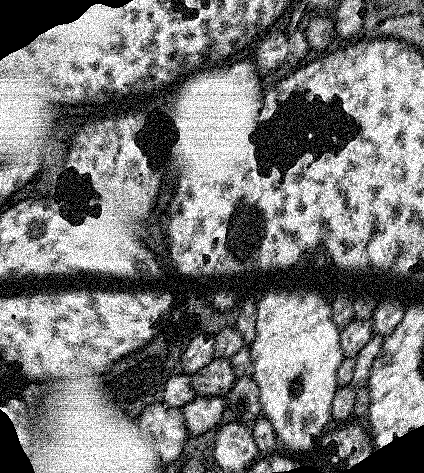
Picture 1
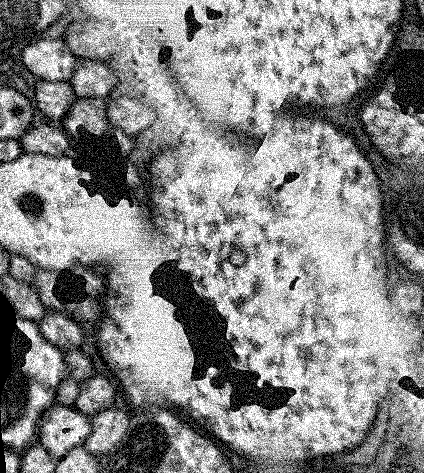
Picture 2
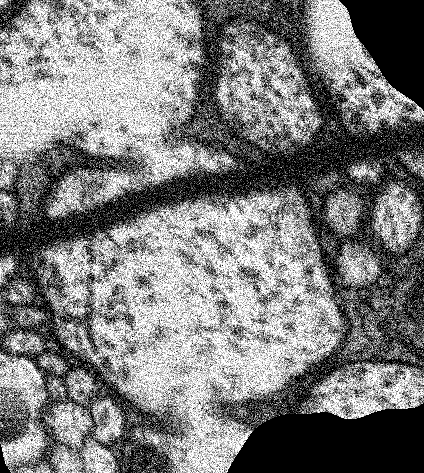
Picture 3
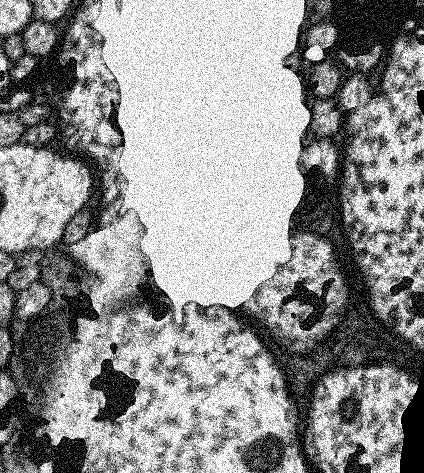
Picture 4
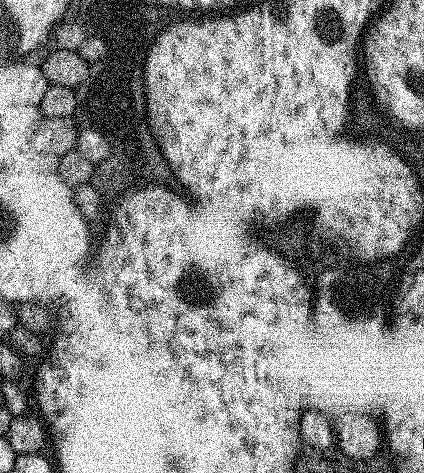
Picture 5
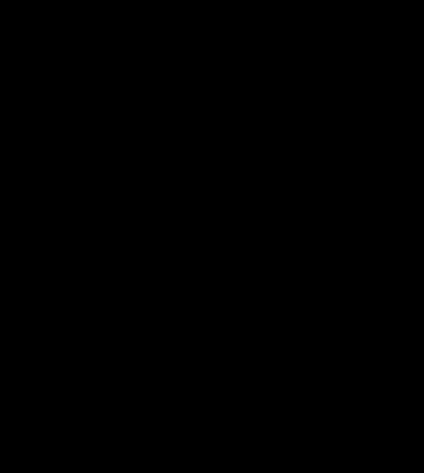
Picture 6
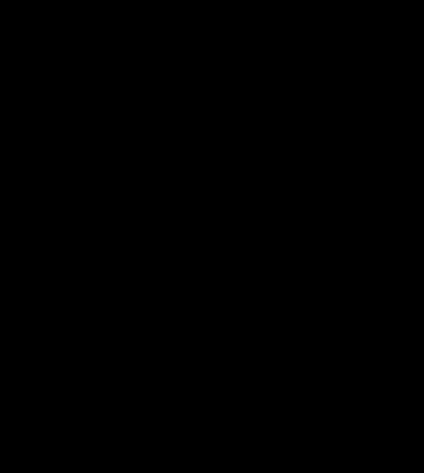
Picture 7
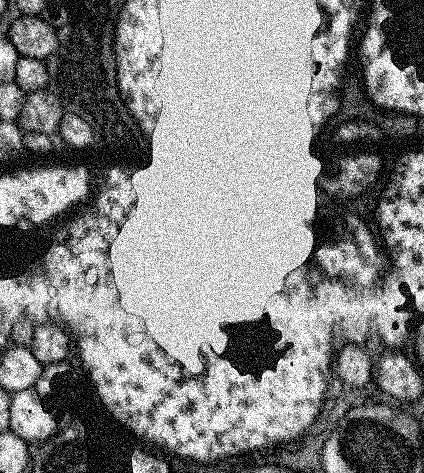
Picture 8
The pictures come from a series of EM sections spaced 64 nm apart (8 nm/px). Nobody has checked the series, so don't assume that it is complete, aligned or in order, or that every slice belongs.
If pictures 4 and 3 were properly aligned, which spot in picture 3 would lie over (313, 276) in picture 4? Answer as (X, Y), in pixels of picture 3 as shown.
(289, 96)

